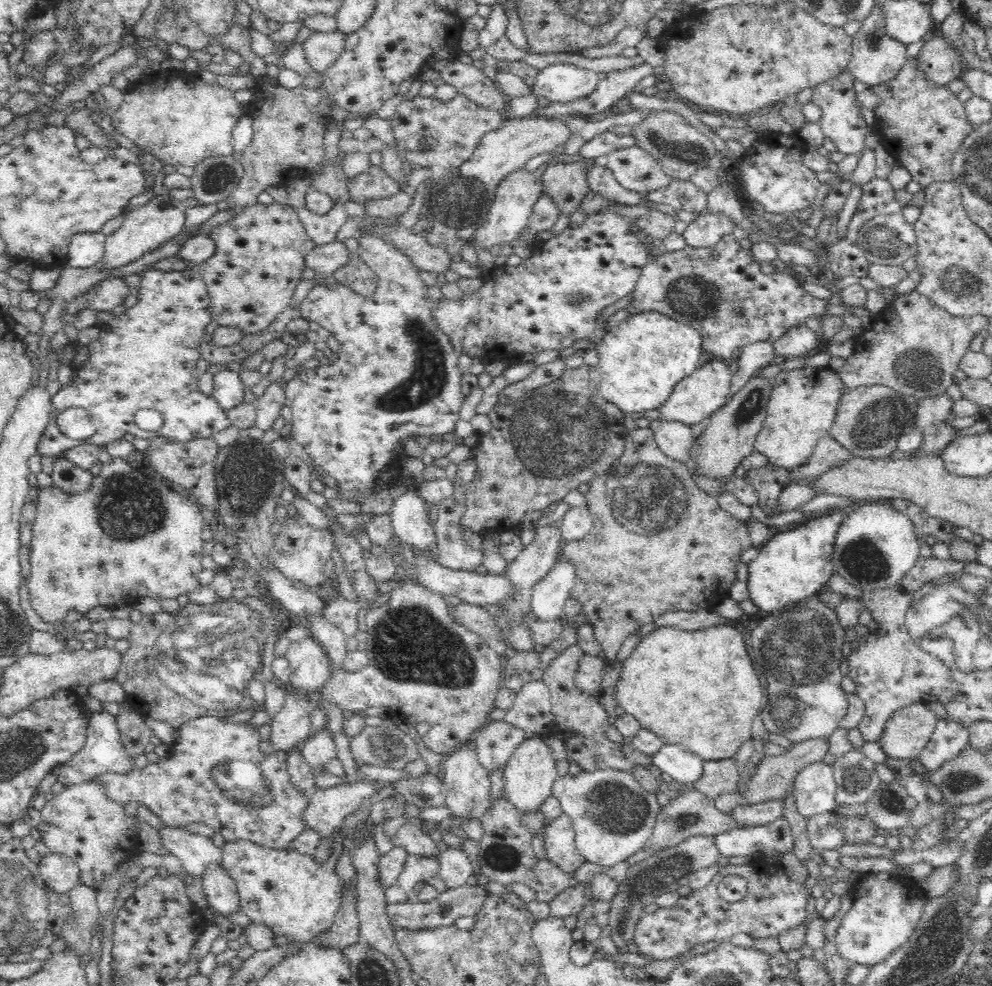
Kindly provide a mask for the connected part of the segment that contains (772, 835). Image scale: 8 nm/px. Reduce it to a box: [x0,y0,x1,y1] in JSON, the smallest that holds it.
[717,818,796,858]

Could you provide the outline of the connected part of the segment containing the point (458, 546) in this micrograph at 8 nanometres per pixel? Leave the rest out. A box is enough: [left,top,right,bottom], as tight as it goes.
[434,453,484,572]

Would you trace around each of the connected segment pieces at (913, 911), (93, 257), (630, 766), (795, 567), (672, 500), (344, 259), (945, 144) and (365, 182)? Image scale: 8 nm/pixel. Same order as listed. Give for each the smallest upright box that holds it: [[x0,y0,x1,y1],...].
[[835,873,931,965],[62,232,107,268],[542,644,653,774],[747,510,844,615],[555,426,753,664],[305,240,352,274],[874,56,974,189],[349,167,401,202]]

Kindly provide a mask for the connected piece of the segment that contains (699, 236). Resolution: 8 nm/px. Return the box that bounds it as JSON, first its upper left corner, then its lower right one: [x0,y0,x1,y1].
[682,212,731,246]

